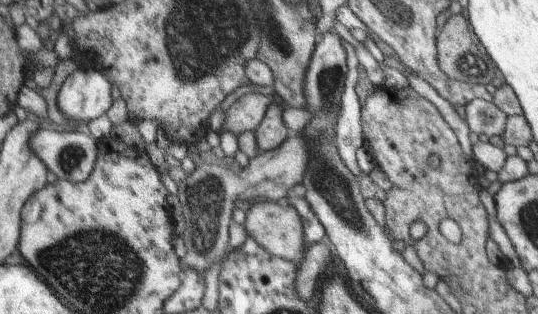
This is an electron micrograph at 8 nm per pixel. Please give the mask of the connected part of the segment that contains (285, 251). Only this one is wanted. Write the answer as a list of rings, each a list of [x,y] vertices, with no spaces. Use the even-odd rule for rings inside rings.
[[[262,200],[248,204],[245,208],[245,219],[242,225],[247,237],[253,238],[270,255],[291,260],[296,265],[299,265],[299,261],[303,259],[306,248],[303,247],[302,220],[296,210],[286,201]]]

